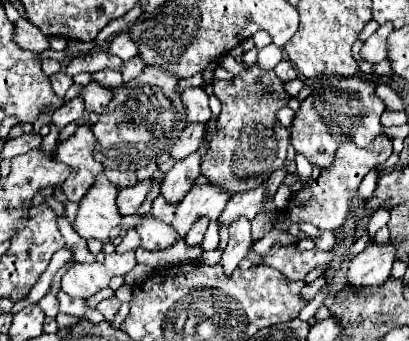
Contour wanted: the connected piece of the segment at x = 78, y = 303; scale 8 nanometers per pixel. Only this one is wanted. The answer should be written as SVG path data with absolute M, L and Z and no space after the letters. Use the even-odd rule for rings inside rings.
M62 290L58 292L58 302L60 302L60 312L66 312L70 316L86 318L90 322L102 322L104 320L104 316L100 316L100 312L94 312L94 308L86 308L86 300L72 298Z

